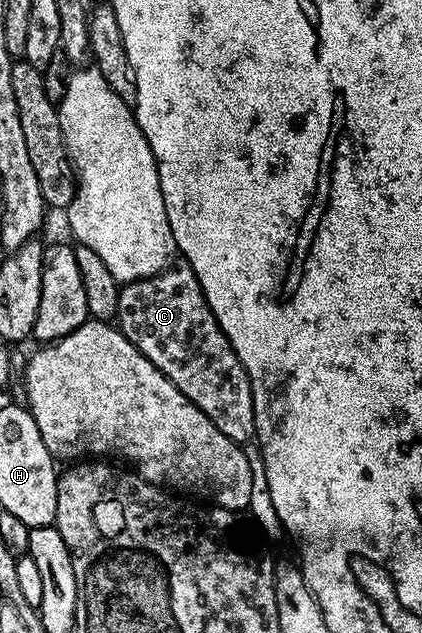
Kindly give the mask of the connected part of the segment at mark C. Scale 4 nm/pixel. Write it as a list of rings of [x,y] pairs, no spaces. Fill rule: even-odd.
[[[169,265],[156,275],[121,286],[118,297],[118,313],[115,322],[120,332],[134,344],[167,379],[202,413],[206,413],[235,443],[245,444],[256,434],[252,383],[248,380],[242,361],[234,353],[230,341],[222,333],[206,297],[202,285],[187,265]]]

